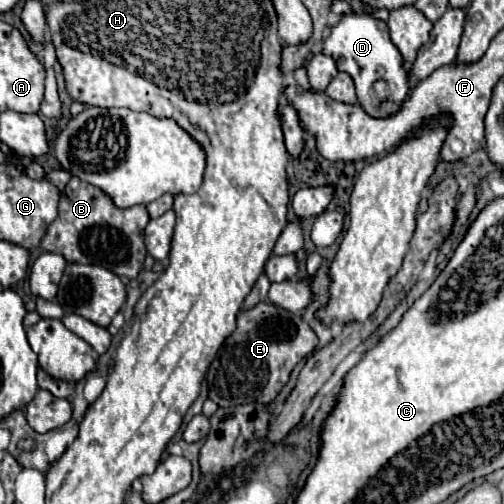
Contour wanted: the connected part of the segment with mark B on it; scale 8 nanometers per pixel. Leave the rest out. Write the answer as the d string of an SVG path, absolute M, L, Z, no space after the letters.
M72 177L62 191L58 217L42 239L42 249L60 253L66 257L66 261L72 263L100 265L120 277L126 275L128 279L134 279L140 273L146 257L144 229L148 221L150 217L144 205L134 205L120 211L100 189Z

